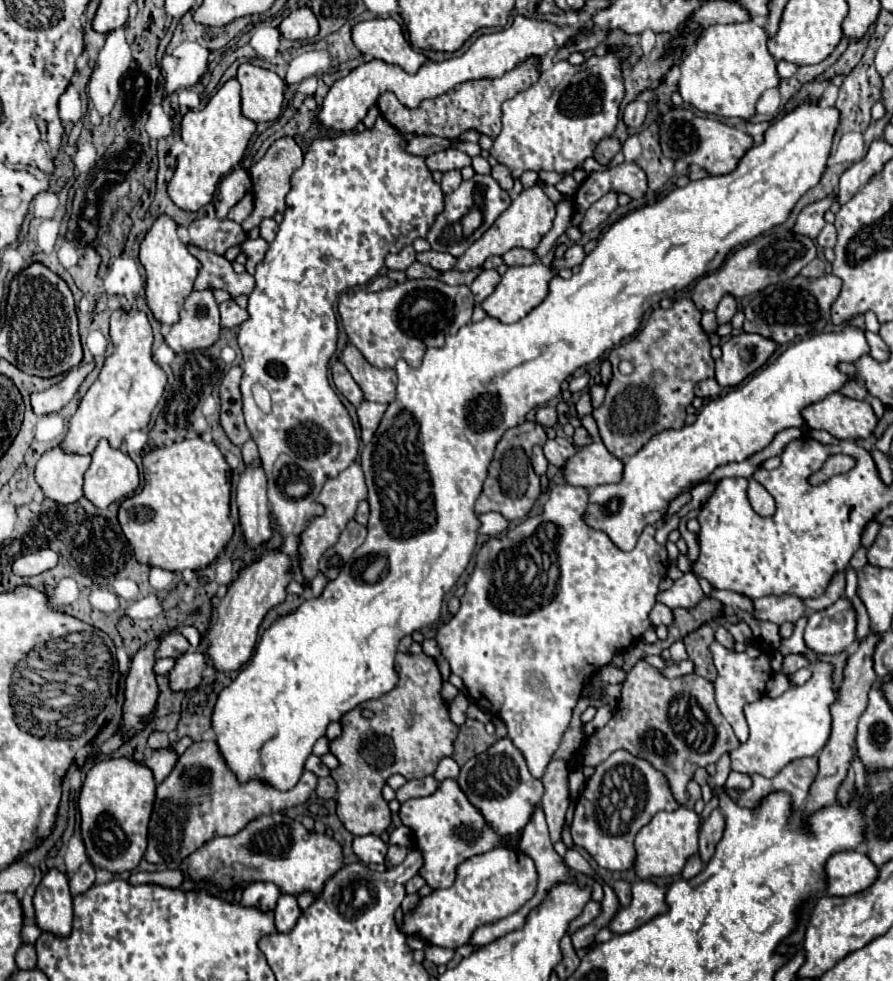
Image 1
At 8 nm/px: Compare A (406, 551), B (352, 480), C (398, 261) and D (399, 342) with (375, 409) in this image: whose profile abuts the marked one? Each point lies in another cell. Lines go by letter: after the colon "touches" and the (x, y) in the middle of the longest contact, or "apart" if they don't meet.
A: touches (377, 426)
B: apart
C: apart
D: apart

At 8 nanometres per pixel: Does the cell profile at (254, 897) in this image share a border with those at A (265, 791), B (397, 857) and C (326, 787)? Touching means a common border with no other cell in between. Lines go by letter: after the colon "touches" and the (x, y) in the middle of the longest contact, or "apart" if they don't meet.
A: apart
B: apart
C: apart

